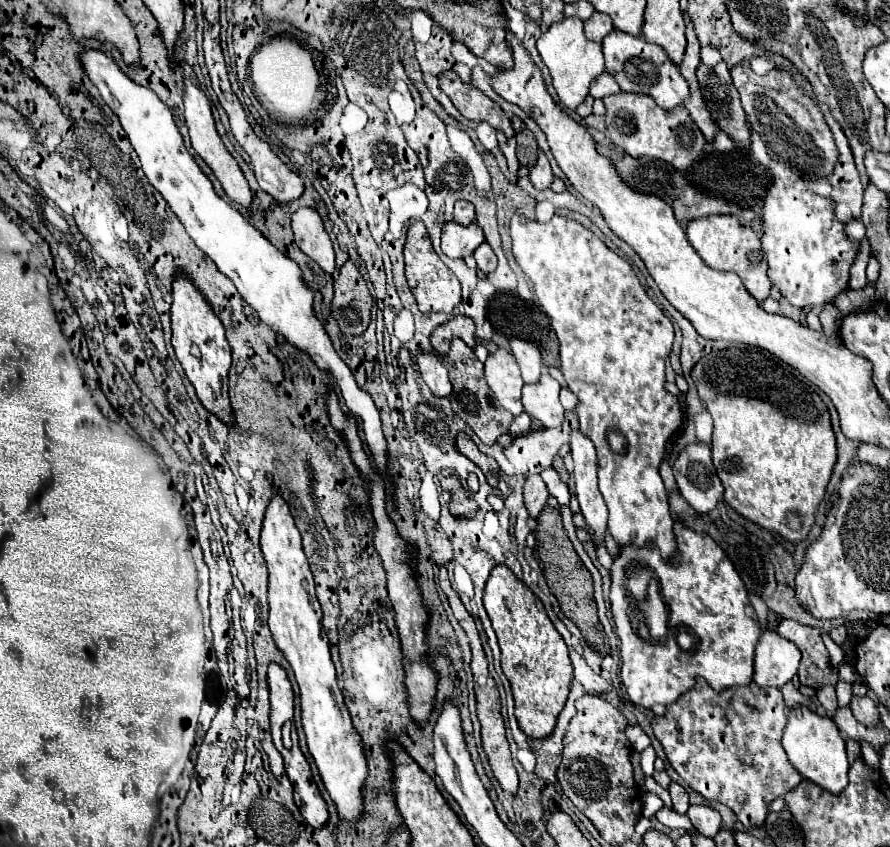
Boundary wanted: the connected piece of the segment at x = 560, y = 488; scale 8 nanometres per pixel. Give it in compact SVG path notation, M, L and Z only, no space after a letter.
M547 468L541 472L541 478L549 490L549 494L553 494L557 500L559 500L559 506L569 506L569 500L571 500L571 494L569 494L569 488L567 484L561 482L559 474L553 470L553 468Z

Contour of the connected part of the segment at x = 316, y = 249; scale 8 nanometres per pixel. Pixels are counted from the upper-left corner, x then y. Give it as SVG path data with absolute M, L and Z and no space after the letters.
M299 208L291 216L291 228L295 244L315 260L327 274L335 270L335 254L329 234L323 228L323 220L313 208Z

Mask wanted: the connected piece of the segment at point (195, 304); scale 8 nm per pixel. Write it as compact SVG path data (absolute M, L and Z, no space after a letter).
M177 276L173 284L173 304L171 304L171 344L175 348L175 354L193 384L197 398L201 404L215 414L223 424L233 426L235 416L227 394L227 374L231 368L231 348L225 338L225 328L221 320L211 312L211 306L207 300L203 300L203 294L189 282L185 276Z

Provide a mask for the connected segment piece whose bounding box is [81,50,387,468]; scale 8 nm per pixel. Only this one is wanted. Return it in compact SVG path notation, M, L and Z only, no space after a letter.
M87 50L81 54L81 64L91 78L91 82L99 88L105 104L119 116L123 130L129 136L131 146L135 148L141 168L151 182L151 186L165 198L169 208L175 212L179 222L185 226L191 240L201 248L223 272L231 278L243 300L257 312L257 316L275 332L279 332L293 346L307 350L313 362L327 370L335 384L339 386L343 400L351 414L363 420L363 430L367 444L373 452L375 464L379 468L387 466L387 442L381 430L379 412L367 392L363 392L347 364L337 356L333 344L323 330L319 318L313 312L313 292L305 286L301 278L299 266L281 254L259 230L255 230L229 202L219 198L213 190L211 180L201 172L195 164L193 156L187 152L183 138L173 122L169 108L149 90L135 84L127 78L113 58L105 56L99 50Z

